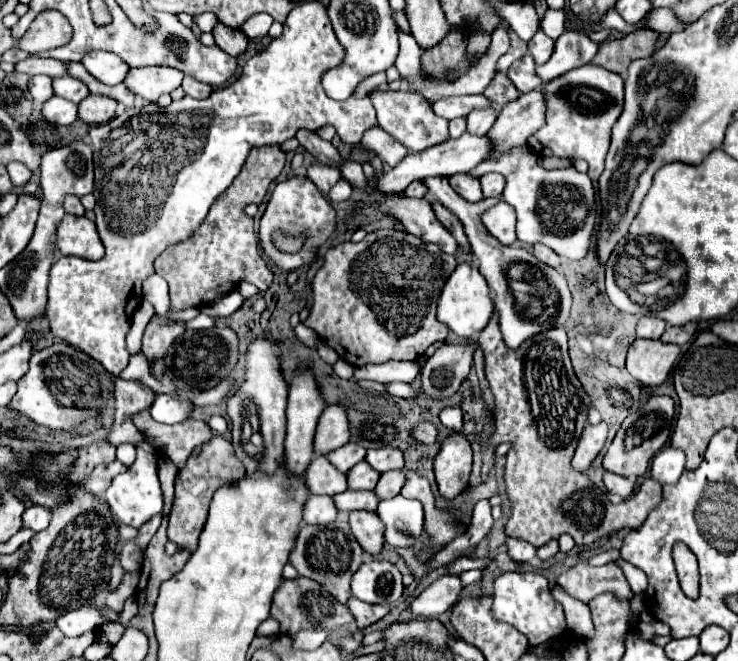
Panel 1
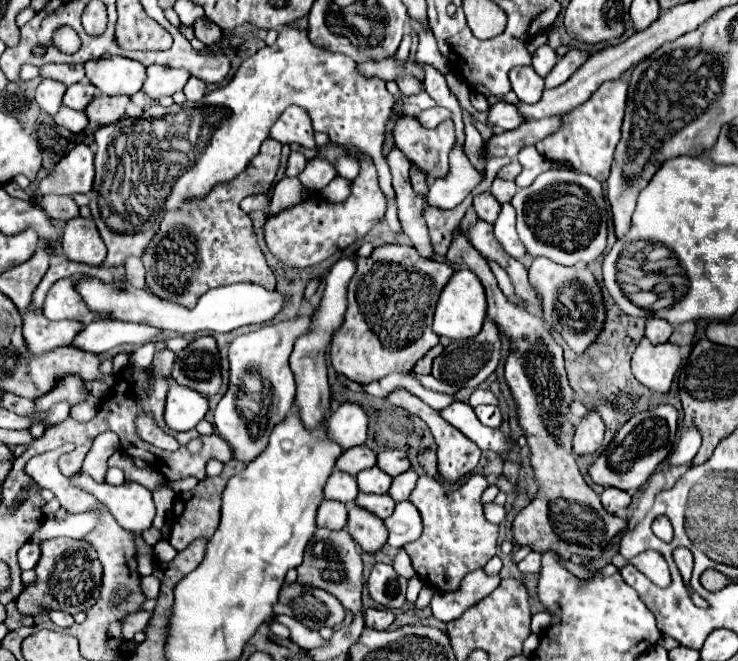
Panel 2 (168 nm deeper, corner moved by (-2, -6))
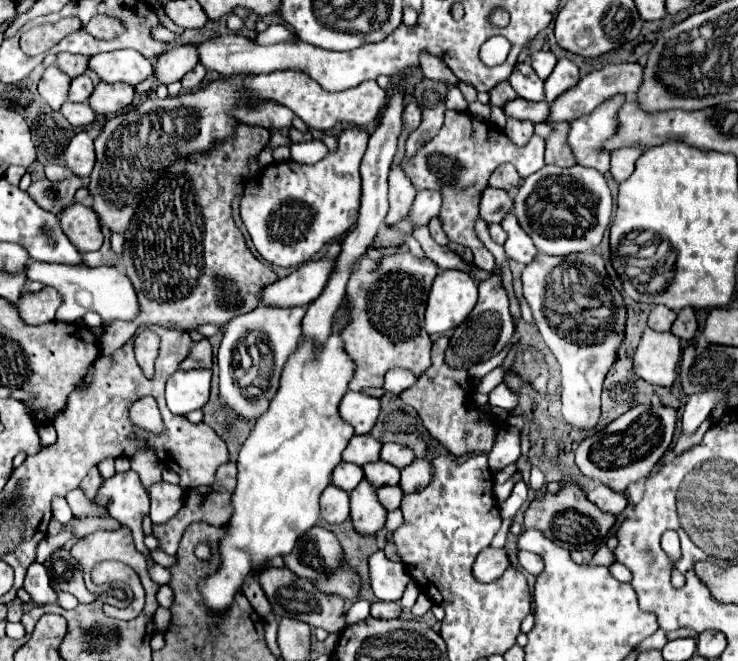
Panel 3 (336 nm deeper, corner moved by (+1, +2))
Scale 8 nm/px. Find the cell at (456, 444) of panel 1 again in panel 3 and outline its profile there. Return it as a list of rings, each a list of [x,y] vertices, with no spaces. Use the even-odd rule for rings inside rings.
[[[441,336],[433,342],[433,362],[443,360],[443,374],[435,368],[435,364],[409,388],[399,394],[401,400],[417,410],[423,420],[423,426],[429,434],[439,440],[451,454],[463,456],[467,452],[491,452],[495,444],[495,434],[499,430],[499,418],[493,414],[485,414],[477,404],[471,402],[469,396],[475,392],[475,382],[469,378],[465,368],[449,368],[445,364],[445,350],[449,346],[449,338]]]

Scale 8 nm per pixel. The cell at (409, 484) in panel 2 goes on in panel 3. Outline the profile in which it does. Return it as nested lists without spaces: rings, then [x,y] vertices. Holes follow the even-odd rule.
[[[413,460],[409,466],[401,470],[399,486],[405,494],[409,494],[429,486],[431,480],[433,480],[433,464],[429,460]]]

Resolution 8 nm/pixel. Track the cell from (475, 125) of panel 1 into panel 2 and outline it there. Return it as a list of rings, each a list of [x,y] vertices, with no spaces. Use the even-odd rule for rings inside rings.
[[[496,102],[494,106],[490,106],[488,110],[488,120],[486,124],[492,128],[492,126],[498,126],[502,130],[512,130],[512,128],[518,128],[522,124],[522,118],[516,110],[516,106],[512,104],[506,104],[506,102]]]

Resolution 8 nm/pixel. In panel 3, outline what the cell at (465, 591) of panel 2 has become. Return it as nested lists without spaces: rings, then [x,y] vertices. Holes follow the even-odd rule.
[[[485,548],[473,566],[473,574],[479,582],[493,582],[497,580],[509,566],[509,556],[505,548]]]

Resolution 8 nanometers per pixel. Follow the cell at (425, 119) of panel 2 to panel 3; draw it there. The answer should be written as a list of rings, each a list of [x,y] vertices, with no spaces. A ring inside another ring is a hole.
[[[407,104],[405,106],[405,112],[403,112],[403,122],[405,126],[409,126],[411,130],[415,130],[421,122],[421,110],[419,110],[419,104]]]

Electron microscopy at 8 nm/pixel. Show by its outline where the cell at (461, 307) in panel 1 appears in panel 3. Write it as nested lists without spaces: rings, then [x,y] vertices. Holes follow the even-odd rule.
[[[443,270],[433,280],[427,308],[425,328],[429,334],[441,334],[457,328],[477,302],[477,282],[461,270]]]

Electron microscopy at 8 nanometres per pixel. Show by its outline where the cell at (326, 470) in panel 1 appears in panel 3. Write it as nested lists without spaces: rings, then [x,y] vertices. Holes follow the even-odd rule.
[[[341,462],[335,472],[333,472],[333,478],[331,478],[331,484],[343,488],[345,492],[351,492],[361,480],[363,480],[363,468],[357,466],[357,464],[351,464],[351,462]]]

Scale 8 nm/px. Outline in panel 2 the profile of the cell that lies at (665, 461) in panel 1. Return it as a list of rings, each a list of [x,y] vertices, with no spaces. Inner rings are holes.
[[[688,428],[682,432],[682,438],[676,446],[676,450],[668,456],[666,464],[668,468],[674,468],[674,466],[684,466],[684,464],[690,464],[692,458],[696,456],[700,448],[700,432],[696,428]]]

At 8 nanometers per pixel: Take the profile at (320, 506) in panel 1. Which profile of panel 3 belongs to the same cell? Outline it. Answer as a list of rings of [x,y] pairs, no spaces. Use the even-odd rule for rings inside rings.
[[[329,484],[321,494],[321,518],[329,524],[341,524],[349,518],[349,494]]]

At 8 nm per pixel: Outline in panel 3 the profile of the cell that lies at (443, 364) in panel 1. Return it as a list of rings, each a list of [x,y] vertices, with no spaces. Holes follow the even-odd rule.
[[[495,268],[495,274],[491,278],[479,282],[479,300],[475,308],[451,336],[451,344],[445,352],[447,364],[453,368],[471,368],[477,362],[485,362],[505,348],[513,332],[515,332],[515,324],[509,312],[509,296],[507,290],[503,288],[499,268]]]

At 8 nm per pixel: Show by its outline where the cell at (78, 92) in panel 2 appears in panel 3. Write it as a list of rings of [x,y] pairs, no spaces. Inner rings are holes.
[[[81,74],[77,76],[73,82],[71,82],[71,88],[69,88],[69,100],[71,102],[85,102],[91,92],[93,92],[93,80],[87,76],[87,74]]]

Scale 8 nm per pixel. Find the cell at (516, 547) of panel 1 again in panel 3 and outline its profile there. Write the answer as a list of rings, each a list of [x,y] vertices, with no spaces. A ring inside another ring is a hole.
[[[519,552],[519,564],[533,576],[539,576],[543,572],[543,560],[537,554],[531,552]]]

